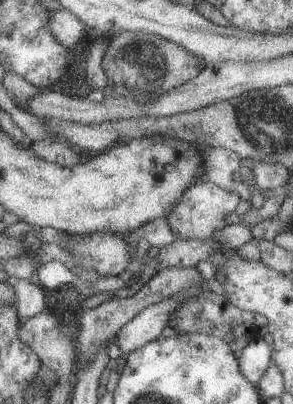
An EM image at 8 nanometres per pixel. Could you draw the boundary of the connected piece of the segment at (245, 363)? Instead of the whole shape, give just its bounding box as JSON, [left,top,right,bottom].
[236,338,271,385]

